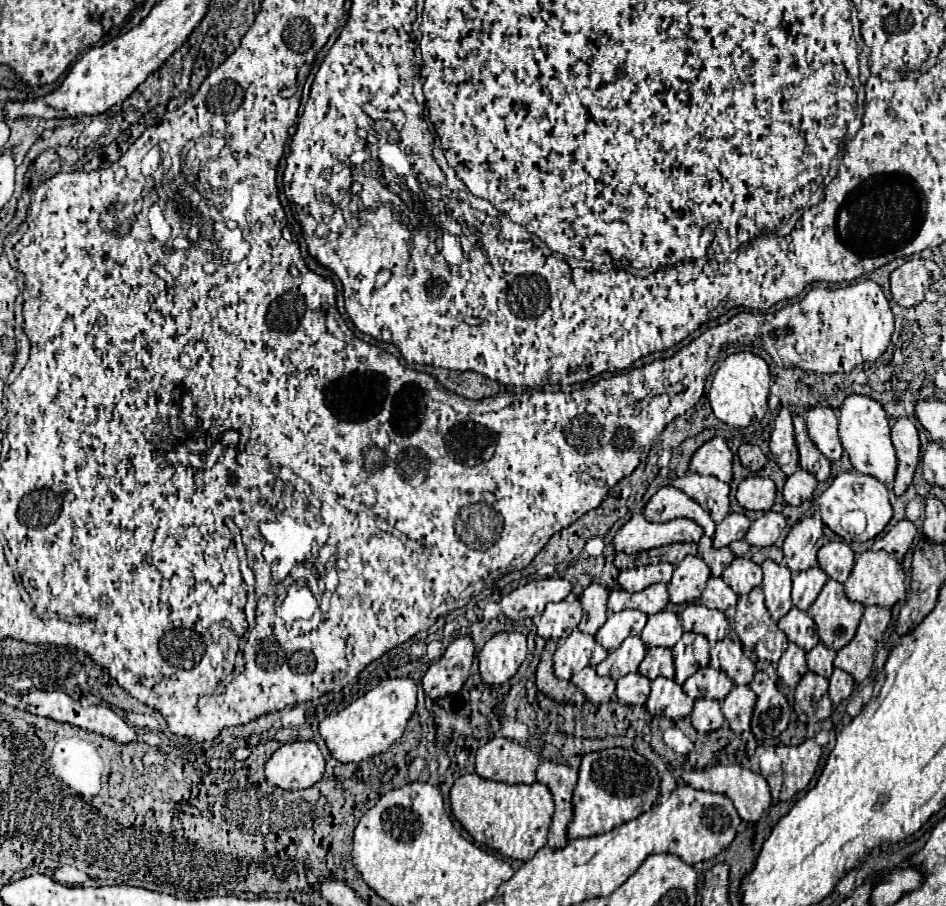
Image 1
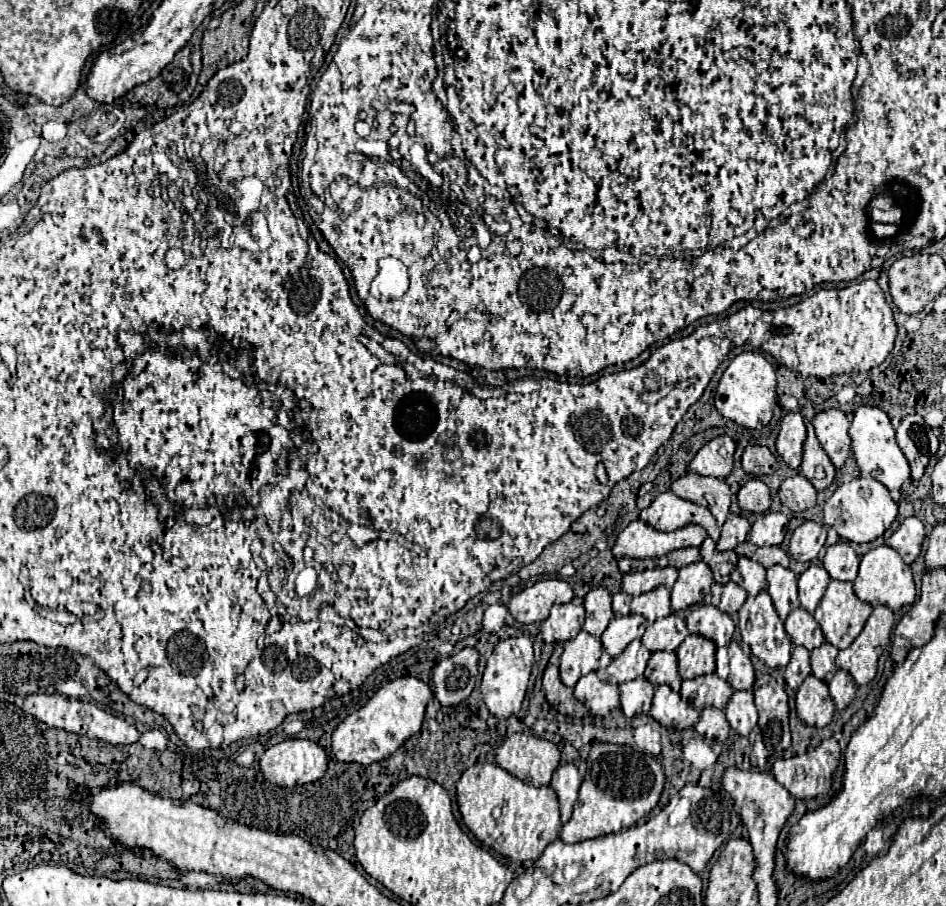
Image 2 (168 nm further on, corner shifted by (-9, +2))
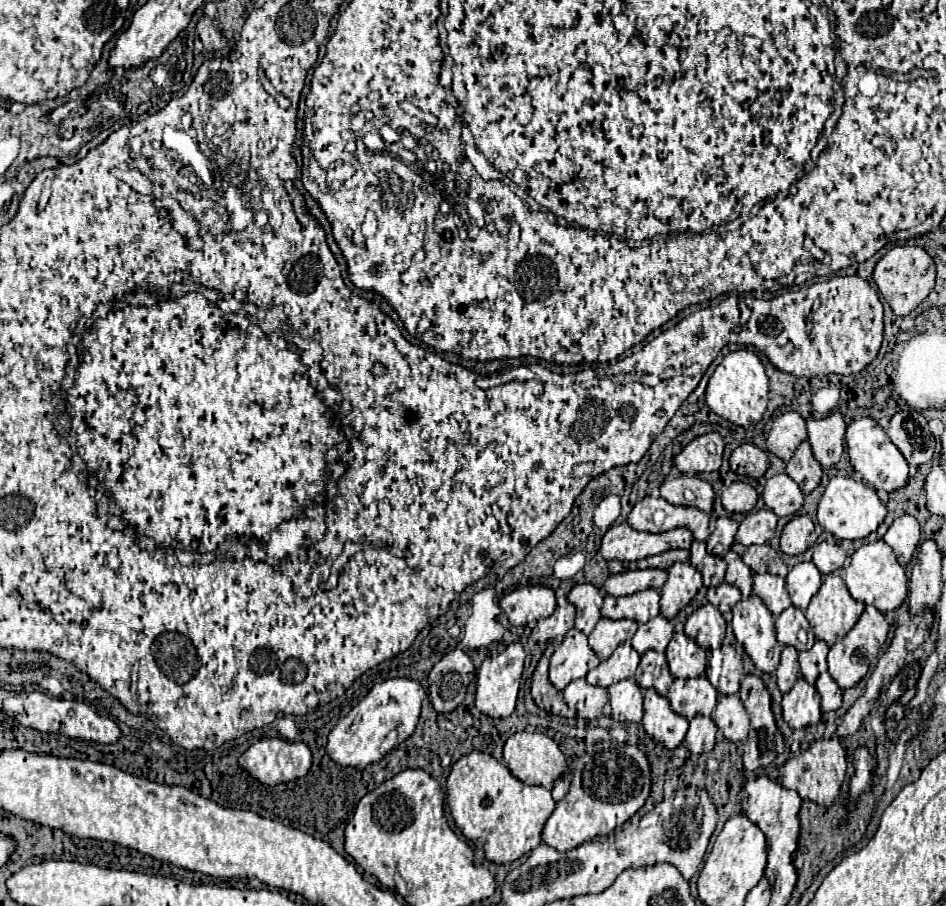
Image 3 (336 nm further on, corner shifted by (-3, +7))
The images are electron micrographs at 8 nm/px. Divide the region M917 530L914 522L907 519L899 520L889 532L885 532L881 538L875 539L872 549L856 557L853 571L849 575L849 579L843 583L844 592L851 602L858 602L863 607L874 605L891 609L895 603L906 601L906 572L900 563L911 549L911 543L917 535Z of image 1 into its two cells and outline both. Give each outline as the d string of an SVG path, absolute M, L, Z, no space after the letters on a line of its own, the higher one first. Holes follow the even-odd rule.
M907 519L899 520L889 532L885 532L881 538L875 539L872 550L884 550L894 556L900 563L911 549L913 538L917 535L917 527L914 522Z
M870 549L856 557L853 571L849 575L849 579L843 583L843 587L851 602L858 602L863 607L874 605L891 609L895 603L907 599L905 579L906 572L894 556L884 550L873 551Z

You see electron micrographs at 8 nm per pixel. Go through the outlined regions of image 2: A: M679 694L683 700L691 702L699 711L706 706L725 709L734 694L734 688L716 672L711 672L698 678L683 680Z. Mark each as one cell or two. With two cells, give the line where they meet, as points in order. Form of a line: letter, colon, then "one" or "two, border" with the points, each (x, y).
A: one

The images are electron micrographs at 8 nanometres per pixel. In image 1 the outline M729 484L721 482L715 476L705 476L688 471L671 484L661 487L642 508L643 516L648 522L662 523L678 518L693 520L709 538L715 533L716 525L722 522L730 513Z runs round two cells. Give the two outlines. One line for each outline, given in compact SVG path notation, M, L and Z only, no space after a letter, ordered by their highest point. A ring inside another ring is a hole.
M688 471L685 476L672 481L671 485L685 492L702 508L707 509L716 525L730 513L729 484L721 482L715 476L705 476Z
M671 484L661 487L641 512L648 522L662 523L688 518L699 524L699 527L703 528L704 535L709 538L715 533L716 524L711 519L710 512Z

